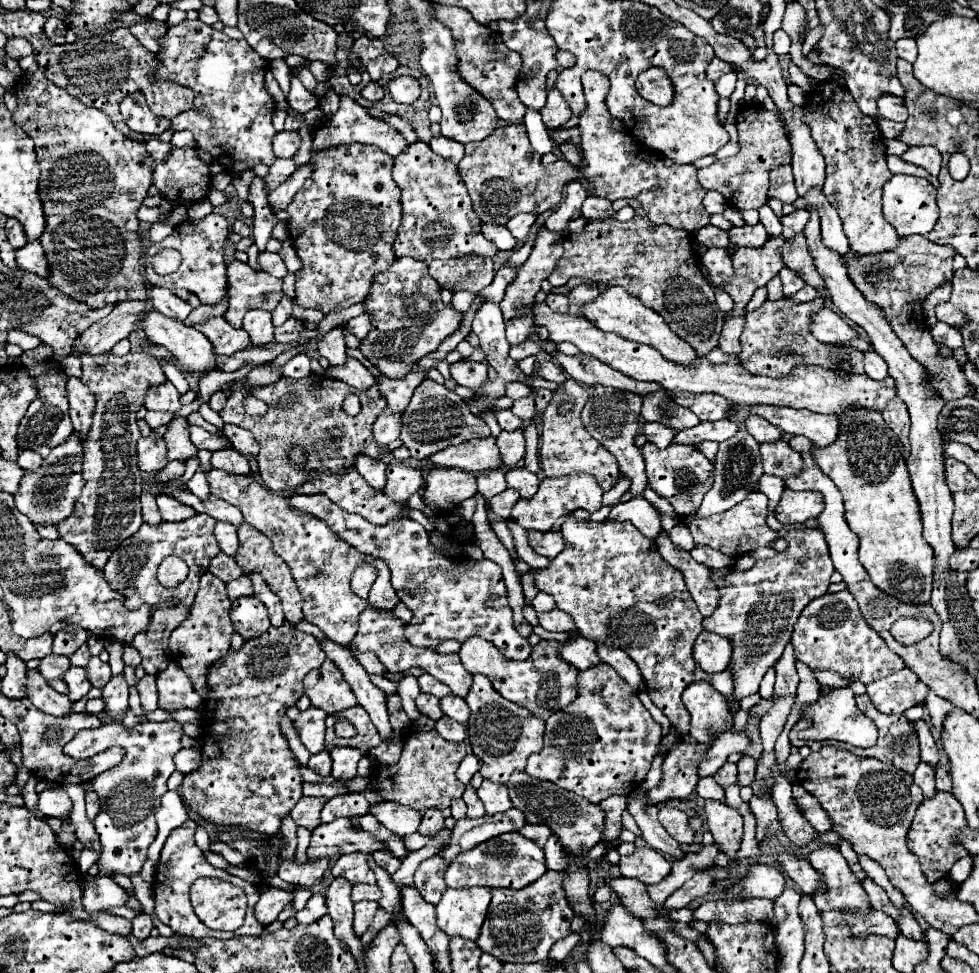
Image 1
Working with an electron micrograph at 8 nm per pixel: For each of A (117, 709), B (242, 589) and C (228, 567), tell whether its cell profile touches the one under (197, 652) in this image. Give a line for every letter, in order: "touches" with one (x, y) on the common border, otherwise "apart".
A: apart
B: touches (227, 594)
C: touches (217, 577)

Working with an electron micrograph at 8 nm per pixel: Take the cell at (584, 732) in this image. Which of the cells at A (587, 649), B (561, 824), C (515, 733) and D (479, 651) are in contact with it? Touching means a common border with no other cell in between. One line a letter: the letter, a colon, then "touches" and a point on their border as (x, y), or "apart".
A: touches (590, 667)
B: touches (561, 787)
C: touches (540, 749)
D: touches (568, 703)

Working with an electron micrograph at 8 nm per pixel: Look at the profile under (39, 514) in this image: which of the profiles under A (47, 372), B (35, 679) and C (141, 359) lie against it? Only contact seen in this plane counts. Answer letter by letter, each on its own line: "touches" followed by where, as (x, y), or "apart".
A: touches (57, 445)
B: apart
C: touches (81, 488)

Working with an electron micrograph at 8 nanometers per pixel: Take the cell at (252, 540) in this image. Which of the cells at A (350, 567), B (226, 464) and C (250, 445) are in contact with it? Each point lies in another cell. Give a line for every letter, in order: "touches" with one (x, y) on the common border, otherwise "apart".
A: touches (283, 561)
B: apart
C: apart

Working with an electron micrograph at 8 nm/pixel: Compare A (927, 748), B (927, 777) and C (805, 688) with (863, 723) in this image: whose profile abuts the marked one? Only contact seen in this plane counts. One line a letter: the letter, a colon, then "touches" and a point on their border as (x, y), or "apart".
A: apart
B: apart
C: touches (809, 703)

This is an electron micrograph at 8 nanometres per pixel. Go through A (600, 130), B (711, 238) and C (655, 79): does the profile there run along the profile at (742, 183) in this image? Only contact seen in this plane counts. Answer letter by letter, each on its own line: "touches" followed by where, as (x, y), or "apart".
A: touches (699, 181)
B: apart
C: apart

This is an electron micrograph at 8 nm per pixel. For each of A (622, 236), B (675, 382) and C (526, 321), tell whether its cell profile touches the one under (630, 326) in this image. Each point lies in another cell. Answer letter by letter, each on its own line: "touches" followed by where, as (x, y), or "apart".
A: touches (659, 315)
B: touches (640, 343)
C: apart

